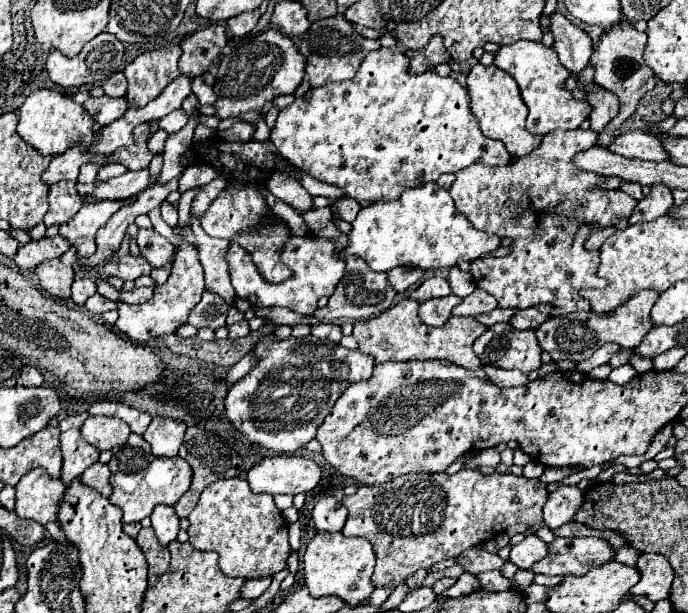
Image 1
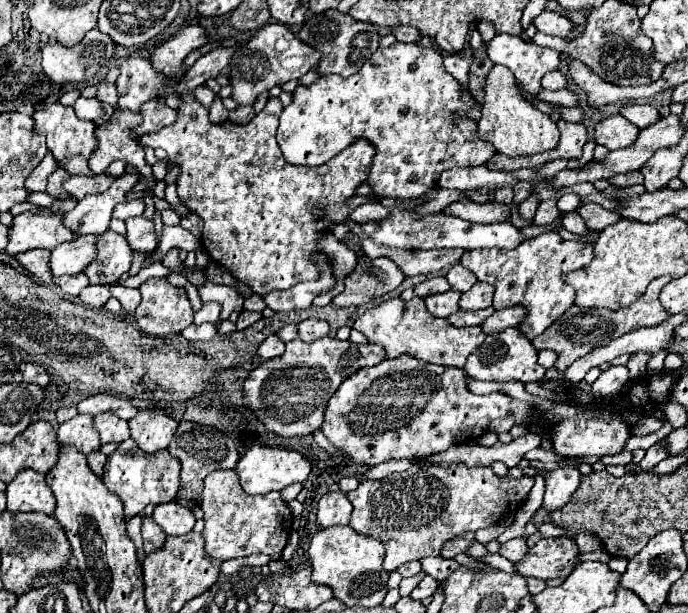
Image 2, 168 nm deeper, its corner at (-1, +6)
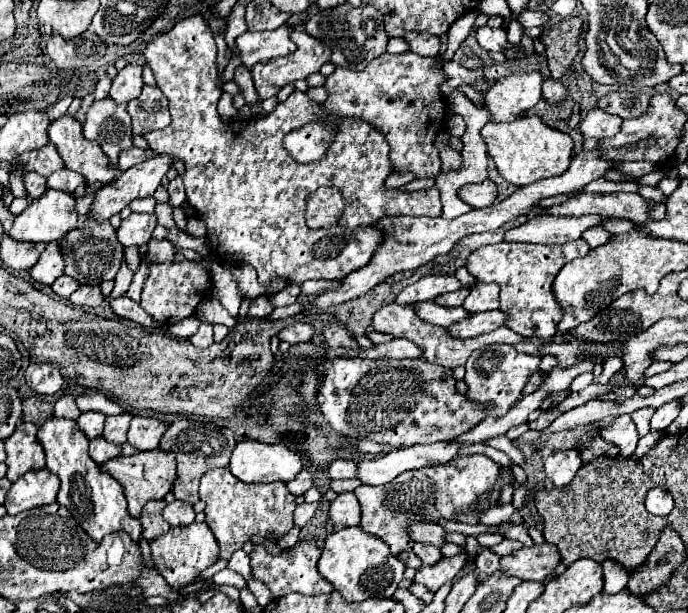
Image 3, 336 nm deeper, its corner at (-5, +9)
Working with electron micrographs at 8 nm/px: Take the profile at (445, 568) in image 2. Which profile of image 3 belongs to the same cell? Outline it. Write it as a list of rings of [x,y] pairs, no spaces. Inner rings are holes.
[[[415,542],[413,544],[413,552],[423,560],[423,564],[427,564],[427,566],[433,566],[433,564],[437,564],[437,562],[441,562],[441,550],[437,550],[435,546],[431,546],[431,544],[421,544],[421,542]]]

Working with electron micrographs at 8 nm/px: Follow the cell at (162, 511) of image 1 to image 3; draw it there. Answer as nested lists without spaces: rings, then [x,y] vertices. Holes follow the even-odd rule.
[[[175,500],[163,508],[163,518],[171,526],[189,526],[191,522],[195,522],[195,510],[191,504],[183,500]]]

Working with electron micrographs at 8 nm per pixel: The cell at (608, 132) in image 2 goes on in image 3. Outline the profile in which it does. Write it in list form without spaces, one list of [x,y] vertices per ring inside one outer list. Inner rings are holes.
[[[591,110],[587,118],[581,122],[581,132],[587,138],[613,138],[617,130],[621,130],[621,118],[605,114],[603,110]]]

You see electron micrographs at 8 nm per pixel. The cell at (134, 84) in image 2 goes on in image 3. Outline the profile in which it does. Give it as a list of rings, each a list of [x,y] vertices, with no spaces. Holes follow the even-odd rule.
[[[133,64],[125,66],[117,74],[117,78],[113,80],[113,86],[111,86],[111,92],[109,92],[111,98],[115,102],[121,102],[121,104],[127,104],[133,98],[139,98],[141,88],[143,88],[141,74],[143,74],[143,68],[141,66],[133,66]]]

